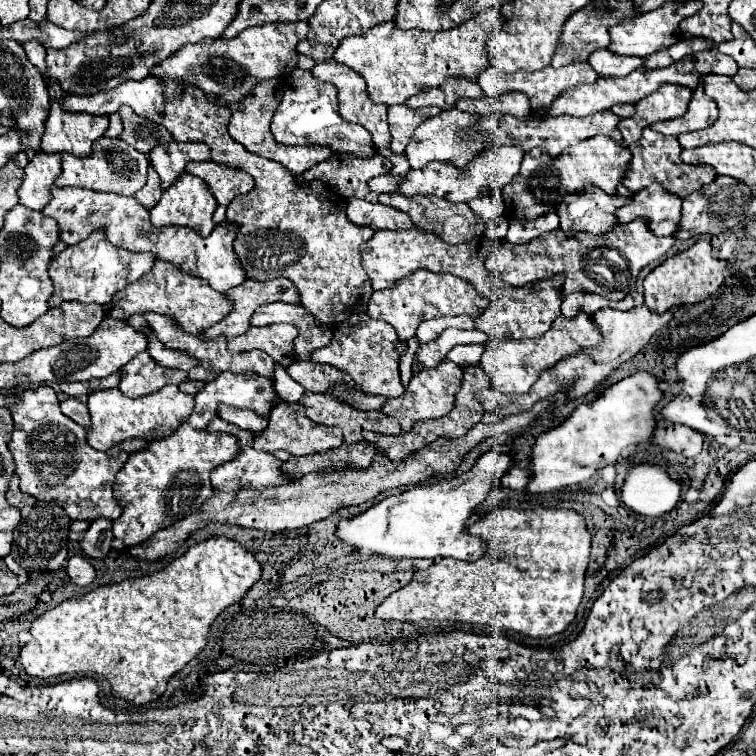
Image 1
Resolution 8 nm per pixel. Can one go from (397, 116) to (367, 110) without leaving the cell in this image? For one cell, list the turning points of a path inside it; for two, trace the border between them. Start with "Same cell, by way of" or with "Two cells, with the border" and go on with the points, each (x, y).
Two cells, with the border (389, 106), (387, 119), (391, 133), (390, 151), (392, 151), (393, 155), (405, 153)

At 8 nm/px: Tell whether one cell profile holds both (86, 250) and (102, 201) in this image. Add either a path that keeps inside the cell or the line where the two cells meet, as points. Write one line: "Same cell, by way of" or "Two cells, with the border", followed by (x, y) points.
Two cells, with the border (67, 246), (80, 243), (88, 238), (92, 232), (104, 231), (108, 242), (114, 246), (123, 248), (125, 251), (143, 253)

